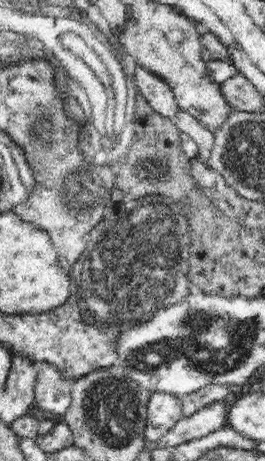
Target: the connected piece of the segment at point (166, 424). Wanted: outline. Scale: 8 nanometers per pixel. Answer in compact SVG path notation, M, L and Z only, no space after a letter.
M152 393L147 414L146 439L158 442L183 418L181 401L171 394Z

